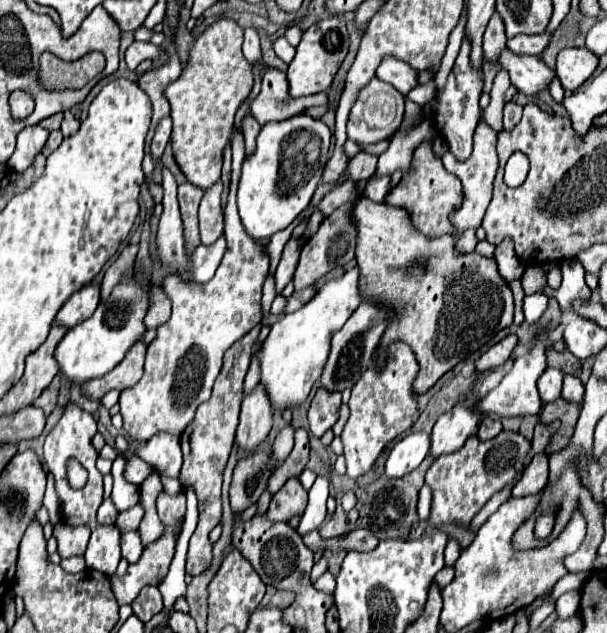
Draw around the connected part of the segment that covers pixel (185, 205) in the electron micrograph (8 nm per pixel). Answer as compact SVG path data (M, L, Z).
M190 182L178 186L178 202L180 202L180 214L184 222L184 238L186 238L186 250L196 248L200 242L198 236L198 204L202 200L202 190L192 186Z

